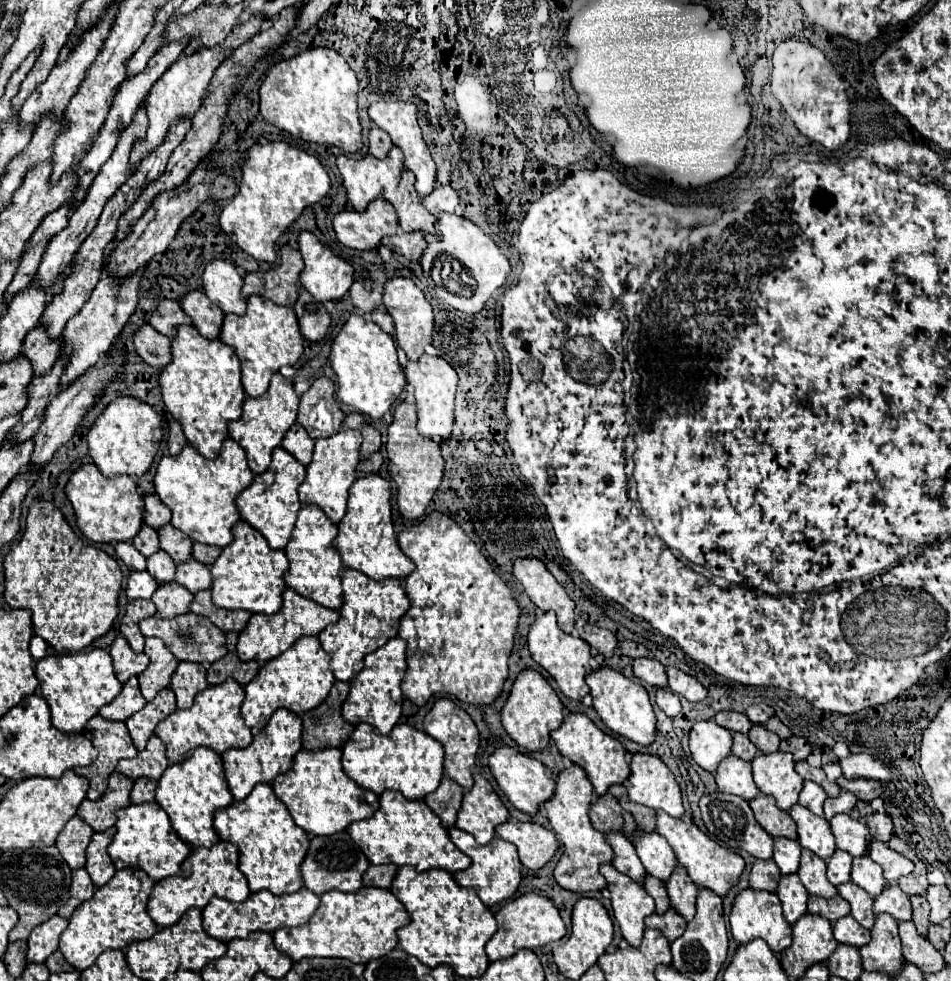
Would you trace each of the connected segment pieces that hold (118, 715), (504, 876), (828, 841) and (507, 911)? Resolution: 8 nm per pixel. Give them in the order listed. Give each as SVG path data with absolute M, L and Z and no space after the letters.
M130 677L124 683L120 695L112 703L104 705L98 711L98 715L102 715L104 719L110 719L110 721L126 721L130 715L140 711L144 705L146 705L146 699L142 697L142 693L138 689L138 679Z
M450 827L448 835L450 835L452 843L472 859L472 865L468 869L454 873L454 879L458 881L458 885L472 887L478 893L478 897L482 899L482 903L488 907L492 907L492 905L496 905L516 893L520 879L522 879L522 875L520 875L522 865L520 865L516 847L512 843L508 843L504 839L494 839L488 845L478 845L470 833L460 831L458 827Z
M794 805L788 813L798 825L798 843L802 847L814 851L822 859L828 859L836 851L834 835L824 817L810 813L802 805Z
M526 893L526 895L516 897L514 901L506 903L496 913L496 921L498 921L498 931L486 943L486 953L488 953L490 961L512 957L520 949L536 949L550 941L558 941L566 935L564 921L562 921L558 909L554 907L554 903L548 897L536 895L536 893Z

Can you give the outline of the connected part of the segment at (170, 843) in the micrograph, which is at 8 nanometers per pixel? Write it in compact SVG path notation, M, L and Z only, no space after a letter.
M158 803L128 805L124 809L118 809L116 815L116 835L108 845L108 855L112 857L116 869L138 867L144 869L154 881L180 873L180 865L190 855L190 847L174 833L166 811Z

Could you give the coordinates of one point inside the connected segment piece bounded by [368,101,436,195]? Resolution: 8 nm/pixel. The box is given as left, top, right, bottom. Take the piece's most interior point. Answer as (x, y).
(398, 119)

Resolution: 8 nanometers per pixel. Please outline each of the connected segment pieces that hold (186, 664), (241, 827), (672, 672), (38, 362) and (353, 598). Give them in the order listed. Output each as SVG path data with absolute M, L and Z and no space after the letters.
M180 661L172 679L170 679L170 689L176 693L178 709L186 709L192 705L194 695L206 689L206 669L200 663L190 663L190 661Z
M260 783L244 801L234 801L228 809L218 809L214 829L220 839L230 841L240 851L238 867L252 891L268 889L274 895L294 893L302 887L300 863L308 849L308 835L294 825L288 809L276 797L268 783Z
M668 667L666 673L668 673L668 685L670 685L670 689L672 689L674 693L686 697L688 701L698 703L698 701L702 701L702 699L708 695L706 687L700 685L700 683L696 681L696 677L692 677L692 675L688 675L688 673L676 669L676 667Z
M42 327L32 329L22 341L22 357L26 357L30 365L34 365L34 377L40 377L42 373L50 371L50 367L58 359L58 353L60 353L58 339L50 341Z
M342 569L342 587L344 587L344 605L340 607L340 619L334 625L328 625L320 635L324 651L330 655L330 667L338 681L350 681L362 669L362 657L376 651L388 639L398 635L398 621L408 611L410 601L404 593L400 579L380 579L374 581L356 569Z

